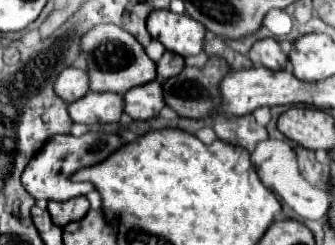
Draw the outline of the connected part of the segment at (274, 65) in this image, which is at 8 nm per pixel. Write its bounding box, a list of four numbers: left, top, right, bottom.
[248,39,288,71]

